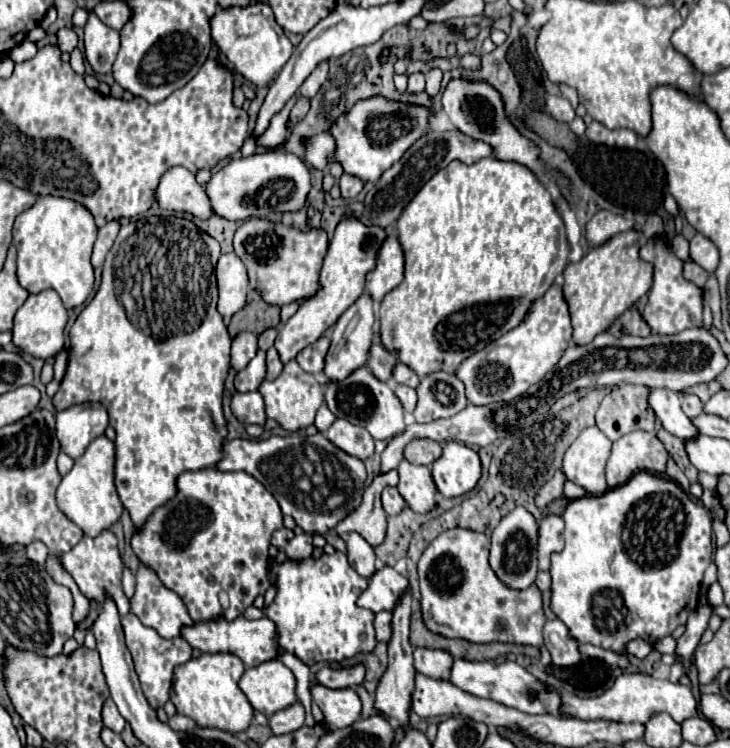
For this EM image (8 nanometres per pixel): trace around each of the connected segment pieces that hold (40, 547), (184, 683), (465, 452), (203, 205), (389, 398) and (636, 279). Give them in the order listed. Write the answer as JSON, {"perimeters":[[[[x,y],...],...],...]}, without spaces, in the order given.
{"perimeters":[[[[32,542],[32,544],[26,546],[26,556],[42,566],[46,562],[46,558],[48,558],[48,548],[42,542]]],[[[228,652],[218,654],[202,654],[200,658],[192,658],[188,664],[176,668],[174,686],[170,700],[176,710],[196,722],[196,726],[218,728],[224,732],[242,732],[250,726],[254,718],[254,708],[238,688],[238,680],[244,674],[244,664],[238,656]]],[[[446,442],[444,454],[432,464],[432,480],[436,490],[446,496],[462,496],[480,480],[480,458],[474,450],[460,442]]],[[[184,166],[170,168],[154,190],[154,200],[162,210],[188,212],[198,218],[212,216],[212,206],[204,186],[200,186],[190,170]]],[[[366,366],[358,368],[352,376],[348,376],[348,380],[342,380],[340,384],[326,384],[326,404],[334,416],[364,426],[376,440],[390,440],[402,434],[406,428],[404,408],[392,386],[376,380]]],[[[642,232],[616,234],[606,244],[592,248],[580,262],[568,264],[564,270],[562,296],[570,310],[572,340],[578,346],[590,344],[598,334],[606,332],[612,322],[622,316],[636,300],[640,300],[652,284],[652,264],[642,262],[638,256],[646,236]]]]}

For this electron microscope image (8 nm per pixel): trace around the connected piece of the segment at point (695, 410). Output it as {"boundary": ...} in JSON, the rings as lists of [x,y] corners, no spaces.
{"boundary":[[[684,394],[682,396],[682,410],[690,416],[690,418],[696,418],[698,414],[702,414],[702,402],[696,394]]]}

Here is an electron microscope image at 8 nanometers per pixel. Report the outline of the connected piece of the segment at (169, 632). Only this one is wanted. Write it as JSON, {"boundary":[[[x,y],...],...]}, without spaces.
{"boundary":[[[140,564],[136,572],[136,592],[130,598],[130,610],[148,628],[154,628],[164,638],[180,636],[180,624],[192,624],[184,602],[176,592],[168,590],[156,572]]]}

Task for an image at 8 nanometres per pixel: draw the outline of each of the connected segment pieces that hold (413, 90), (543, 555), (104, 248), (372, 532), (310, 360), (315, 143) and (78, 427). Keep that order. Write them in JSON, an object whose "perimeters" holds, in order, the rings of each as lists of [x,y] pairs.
{"perimeters":[[[[412,74],[410,78],[408,78],[408,92],[410,94],[420,94],[420,92],[424,92],[424,74]]],[[[548,514],[540,520],[540,532],[538,532],[538,560],[540,570],[550,570],[550,554],[560,552],[564,548],[564,520],[560,516]]],[[[116,220],[108,222],[106,226],[102,226],[98,230],[98,240],[94,244],[94,252],[92,252],[92,266],[94,268],[100,268],[104,264],[104,258],[106,258],[106,252],[112,248],[116,236],[118,236],[118,230],[120,230],[120,224]]],[[[396,470],[388,472],[388,476],[376,476],[374,482],[364,490],[364,498],[360,508],[346,516],[338,526],[336,534],[346,536],[350,532],[358,532],[370,546],[382,544],[386,536],[386,514],[380,504],[380,492],[388,486],[396,486]]],[[[320,336],[314,344],[306,346],[302,352],[298,352],[296,362],[300,364],[302,370],[310,372],[310,374],[322,374],[324,370],[324,356],[328,352],[328,344],[330,344],[330,336]]],[[[330,134],[316,136],[316,140],[308,140],[308,162],[314,168],[324,170],[334,150],[336,150],[336,140]]],[[[78,404],[56,412],[56,438],[70,458],[80,458],[88,444],[102,436],[108,426],[108,414],[100,404]]]]}

